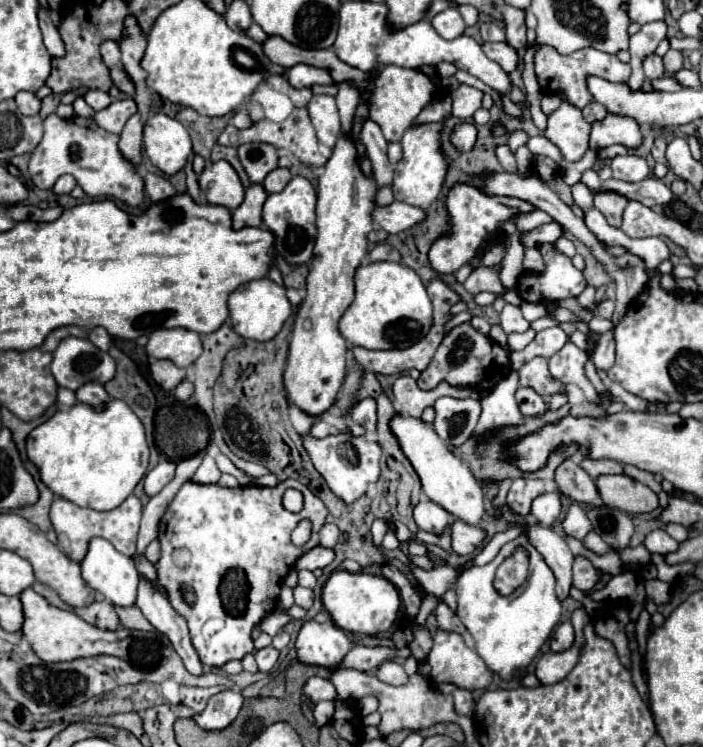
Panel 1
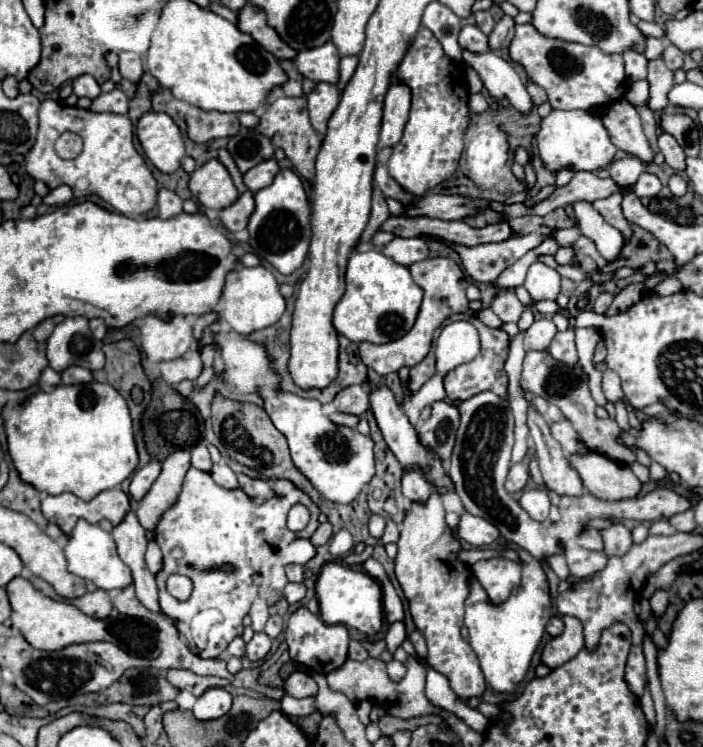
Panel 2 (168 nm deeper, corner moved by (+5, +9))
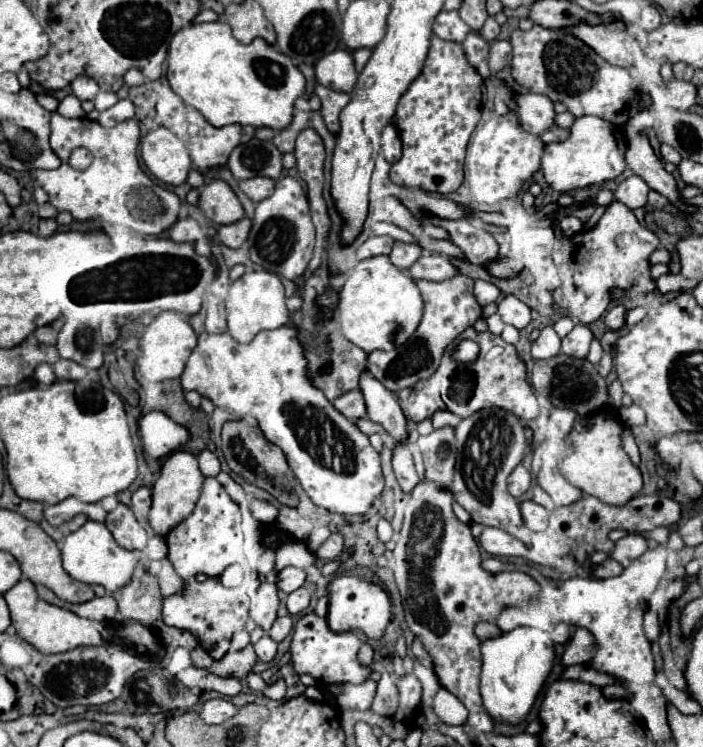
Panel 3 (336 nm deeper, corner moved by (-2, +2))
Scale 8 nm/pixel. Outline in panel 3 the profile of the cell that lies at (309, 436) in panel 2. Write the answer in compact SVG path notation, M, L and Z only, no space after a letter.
M293 327L261 331L247 345L235 341L229 333L201 333L181 373L181 387L185 391L195 389L217 407L225 407L239 417L257 417L261 431L283 449L289 467L315 505L333 513L363 515L383 491L379 453L347 417L341 417L331 403L327 405L321 391L309 385L305 367L307 361Z

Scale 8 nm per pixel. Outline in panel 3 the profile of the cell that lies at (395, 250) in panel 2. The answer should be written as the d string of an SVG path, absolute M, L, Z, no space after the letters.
M423 251L423 255L409 267L405 269L415 281L417 279L429 279L429 281L443 281L445 277L453 277L455 267L451 265L449 257L437 255L437 253L427 253Z

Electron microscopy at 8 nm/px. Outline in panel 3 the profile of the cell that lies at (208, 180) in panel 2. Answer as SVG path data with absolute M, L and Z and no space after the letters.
M213 179L199 191L199 207L215 225L235 223L245 217L243 205L223 179Z

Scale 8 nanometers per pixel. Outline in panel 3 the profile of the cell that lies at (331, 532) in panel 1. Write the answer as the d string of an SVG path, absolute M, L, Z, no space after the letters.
M331 533L329 539L327 539L325 543L321 543L321 547L315 551L315 555L317 555L319 559L331 561L331 559L335 559L337 555L341 555L343 549L345 549L345 545L343 545L343 537L341 537L339 533Z

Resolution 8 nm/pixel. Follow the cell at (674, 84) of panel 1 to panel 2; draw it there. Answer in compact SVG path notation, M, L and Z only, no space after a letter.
M646 80L632 82L624 98L626 98L630 104L634 104L636 108L638 108L638 106L642 106L642 104L648 100L648 82L646 82Z

